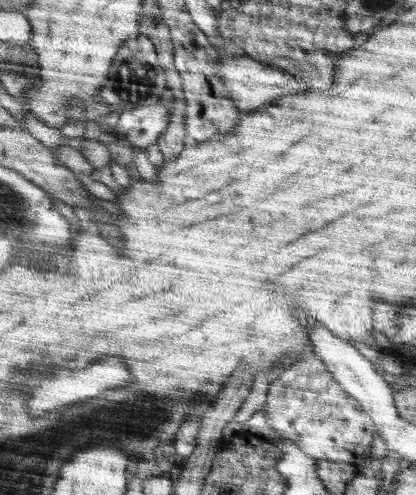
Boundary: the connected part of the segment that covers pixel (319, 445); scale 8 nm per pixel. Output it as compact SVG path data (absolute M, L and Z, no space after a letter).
M312 350L300 352L295 361L269 385L264 414L270 420L270 427L274 428L280 436L298 444L298 448L313 459L325 458L332 462L349 462L360 466L362 462L371 458L371 442L376 431L373 418L370 418L357 399L338 384L325 362Z

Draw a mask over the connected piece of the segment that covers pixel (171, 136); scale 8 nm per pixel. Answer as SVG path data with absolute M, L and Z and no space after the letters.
M170 78L170 88L176 92L176 101L171 106L172 122L166 132L160 137L159 149L165 161L174 161L185 150L184 140L188 138L186 121L188 118L188 103L185 93L185 82L182 78Z

